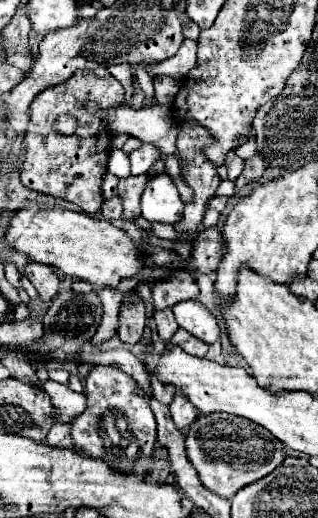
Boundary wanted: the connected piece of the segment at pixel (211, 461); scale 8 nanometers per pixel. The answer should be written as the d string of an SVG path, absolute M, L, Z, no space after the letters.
M210 413L198 417L190 425L186 435L186 455L196 469L200 483L208 491L232 499L242 487L272 473L284 461L284 447L270 431L248 419L228 413Z

